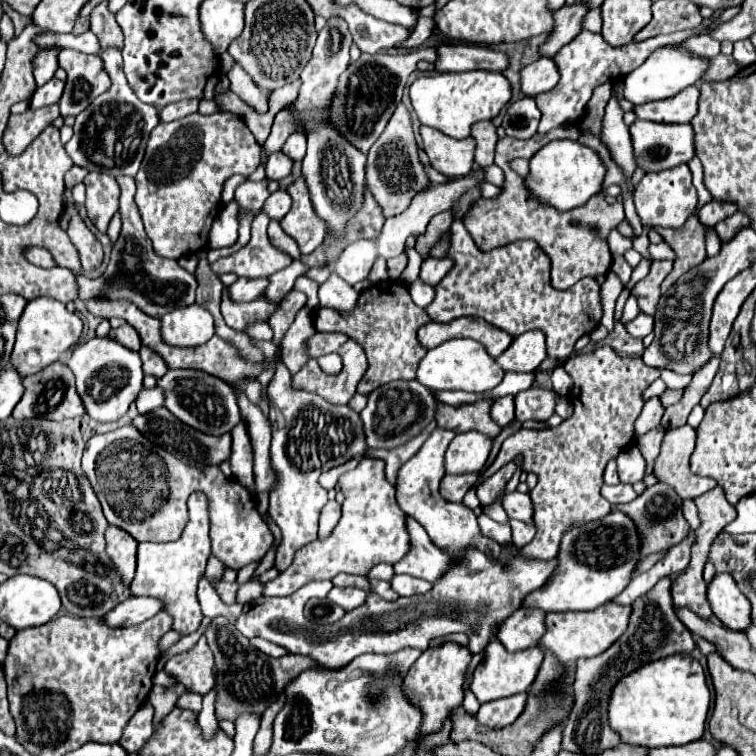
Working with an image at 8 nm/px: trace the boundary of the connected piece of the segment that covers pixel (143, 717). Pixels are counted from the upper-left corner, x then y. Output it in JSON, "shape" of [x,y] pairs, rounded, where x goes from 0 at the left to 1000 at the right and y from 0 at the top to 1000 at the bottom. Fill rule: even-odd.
{"shape":[[[192,927],[192,933],[181,938],[181,943],[171,951],[171,959],[163,964],[157,985],[163,985],[163,991],[168,993],[181,996],[200,975],[200,970],[202,970],[202,938]]]}

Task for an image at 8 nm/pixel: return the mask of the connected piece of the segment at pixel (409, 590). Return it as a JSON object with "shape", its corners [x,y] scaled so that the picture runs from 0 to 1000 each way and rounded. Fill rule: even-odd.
{"shape":[[[520,761],[517,763],[517,776],[522,784],[544,790],[544,787],[554,787],[554,784],[565,784],[570,779],[570,771],[544,763],[544,761]]]}

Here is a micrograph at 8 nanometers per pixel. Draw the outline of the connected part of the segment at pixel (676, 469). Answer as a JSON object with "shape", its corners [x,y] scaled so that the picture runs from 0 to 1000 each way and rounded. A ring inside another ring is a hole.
{"shape":[[[911,562],[882,567],[874,602],[866,607],[864,628],[872,639],[885,642],[901,660],[919,660],[927,652],[935,652],[948,639],[938,631],[925,631],[911,620],[911,604],[919,594],[919,567]]]}

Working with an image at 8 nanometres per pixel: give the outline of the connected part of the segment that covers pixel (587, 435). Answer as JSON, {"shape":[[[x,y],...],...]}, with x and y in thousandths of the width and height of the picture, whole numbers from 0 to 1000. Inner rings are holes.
{"shape":[[[806,456],[758,470],[745,485],[758,501],[753,522],[761,538],[758,552],[737,565],[689,567],[671,578],[652,615],[634,634],[639,636],[671,610],[692,602],[692,623],[708,626],[713,639],[700,649],[710,708],[689,726],[689,737],[713,742],[729,742],[734,737],[745,700],[800,684],[808,676],[806,663],[795,657],[800,618],[827,589],[840,583],[840,554],[851,541],[851,517],[872,499],[872,488],[851,483],[848,472],[819,472]]]}

